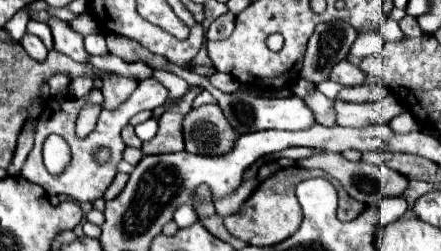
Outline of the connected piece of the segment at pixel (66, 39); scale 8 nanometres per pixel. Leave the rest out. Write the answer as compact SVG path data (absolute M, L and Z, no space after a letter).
M49 19L49 27L53 33L53 41L55 41L55 49L67 57L71 57L73 61L87 61L89 53L83 47L83 37L77 35L75 31L69 29L69 25L65 21L59 19Z

